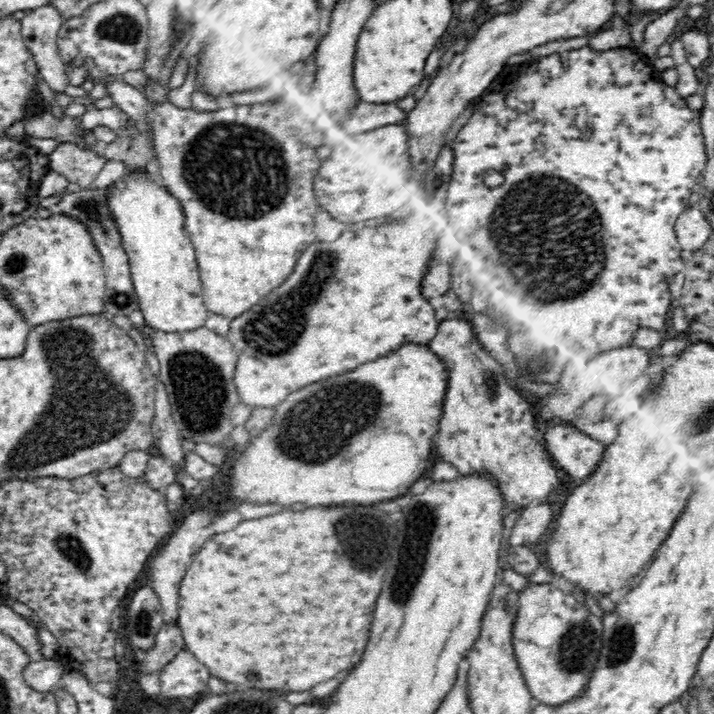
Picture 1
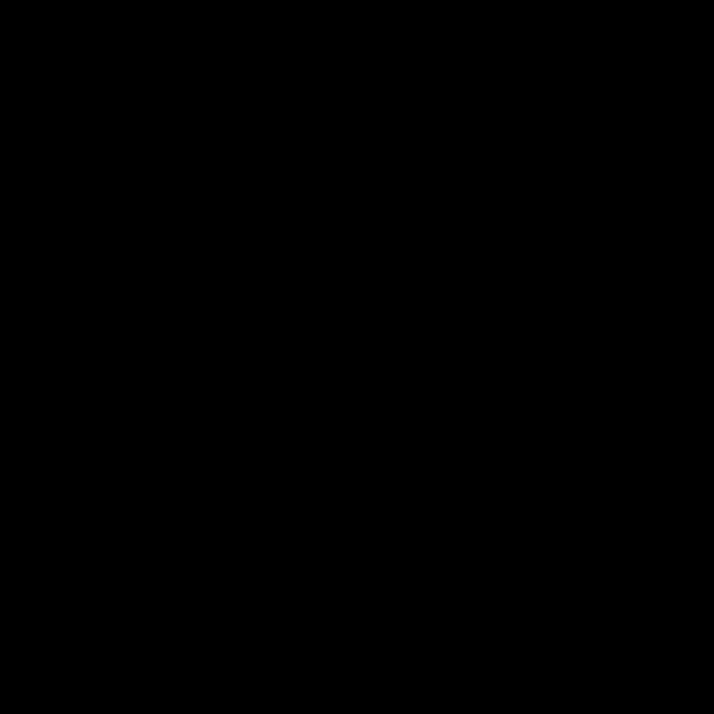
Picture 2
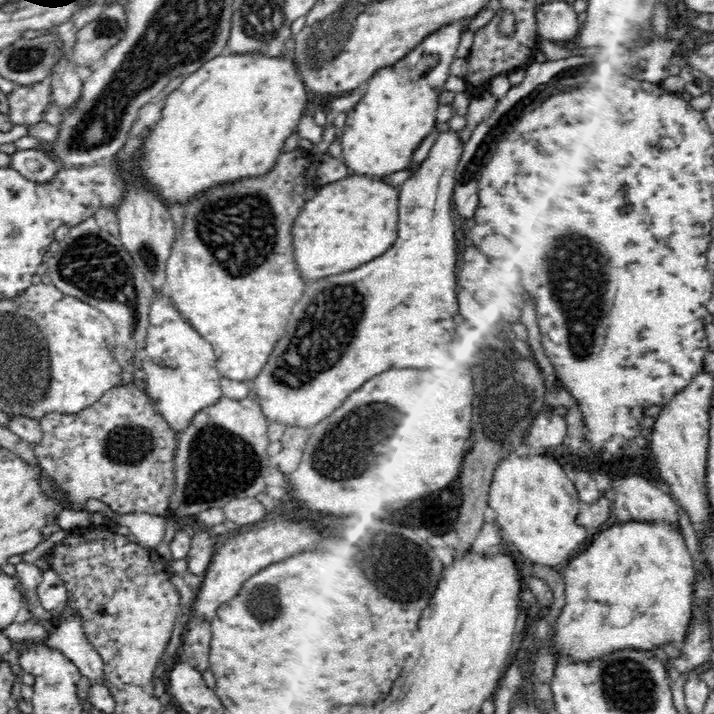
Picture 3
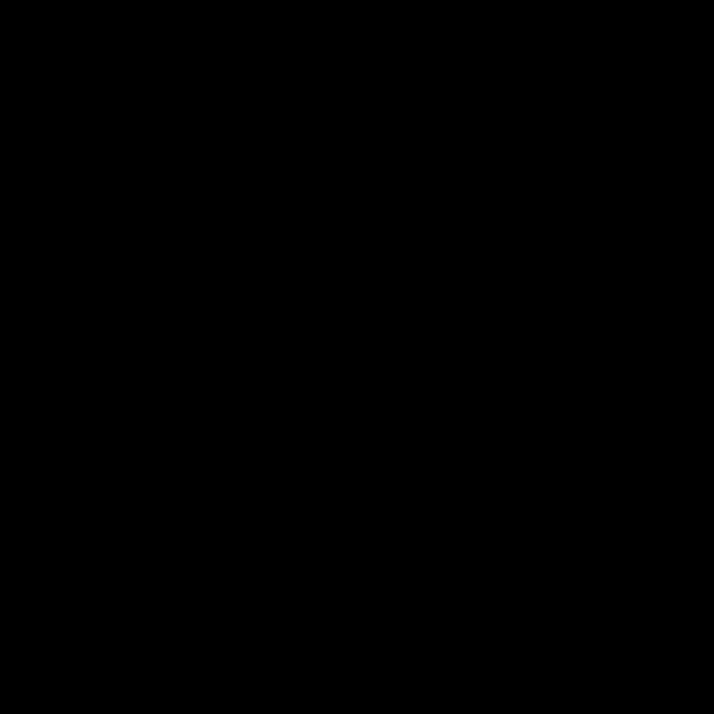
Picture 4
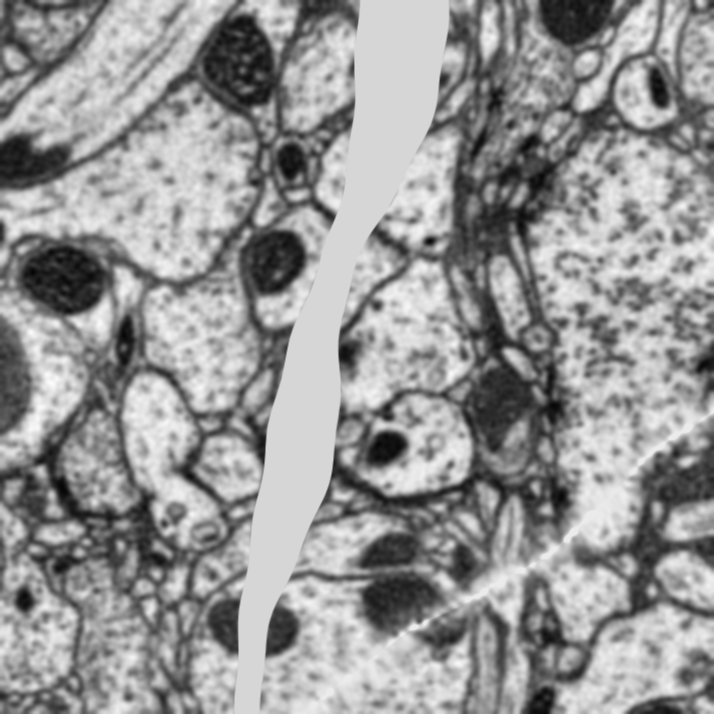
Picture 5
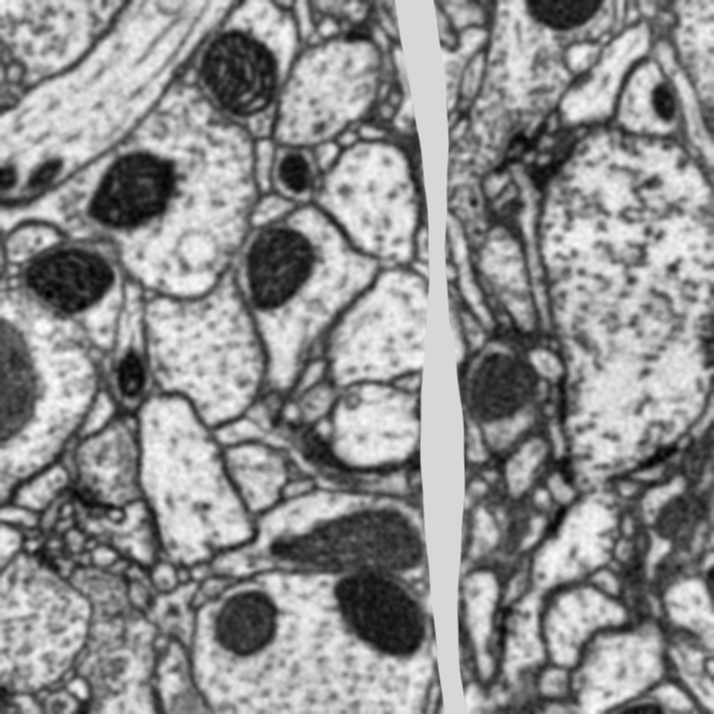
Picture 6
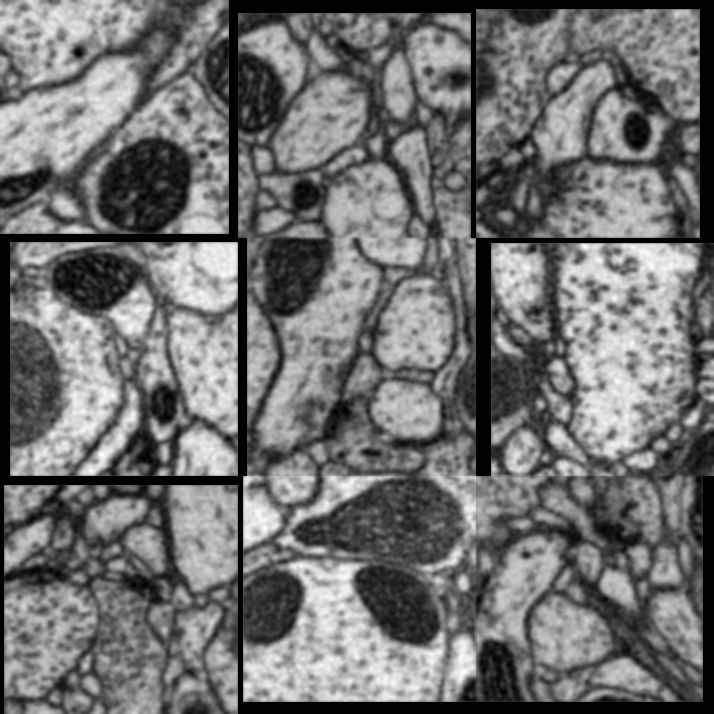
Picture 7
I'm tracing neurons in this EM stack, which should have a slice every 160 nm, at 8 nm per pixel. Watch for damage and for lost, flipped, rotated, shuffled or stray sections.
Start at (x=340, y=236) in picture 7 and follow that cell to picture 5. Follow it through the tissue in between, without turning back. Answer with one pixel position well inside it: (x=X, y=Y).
(x=410, y=194)

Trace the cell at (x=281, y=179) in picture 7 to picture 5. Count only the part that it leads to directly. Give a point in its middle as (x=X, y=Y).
(x=289, y=155)

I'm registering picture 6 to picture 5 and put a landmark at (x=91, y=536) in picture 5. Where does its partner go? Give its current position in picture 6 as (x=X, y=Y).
(x=99, y=535)

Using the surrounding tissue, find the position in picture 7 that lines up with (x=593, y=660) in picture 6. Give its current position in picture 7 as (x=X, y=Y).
(x=566, y=649)

